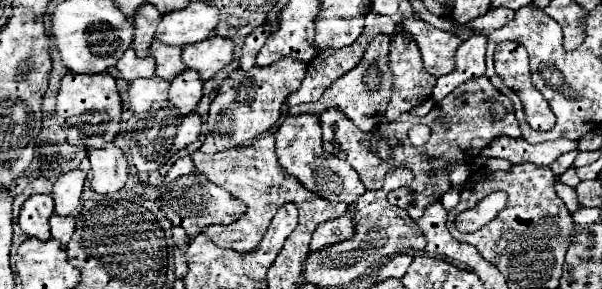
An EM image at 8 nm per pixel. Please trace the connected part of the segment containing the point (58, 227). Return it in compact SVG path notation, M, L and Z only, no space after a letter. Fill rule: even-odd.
M52 215L50 217L52 237L58 239L62 243L62 247L66 247L66 243L70 241L70 237L74 233L74 227L76 227L74 217L60 217L60 215Z

